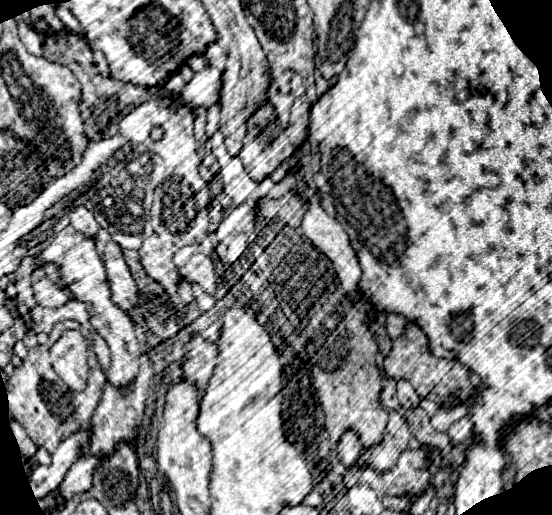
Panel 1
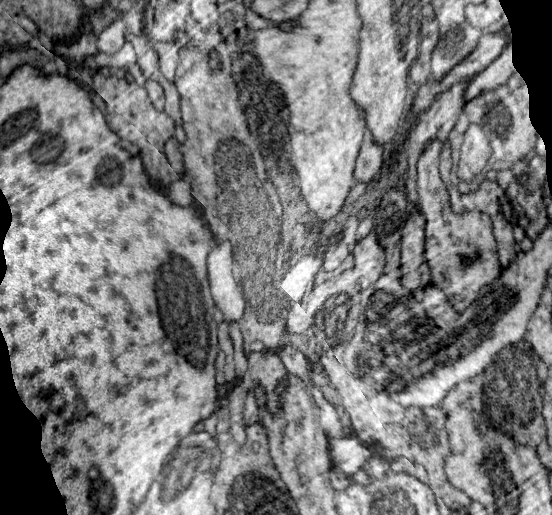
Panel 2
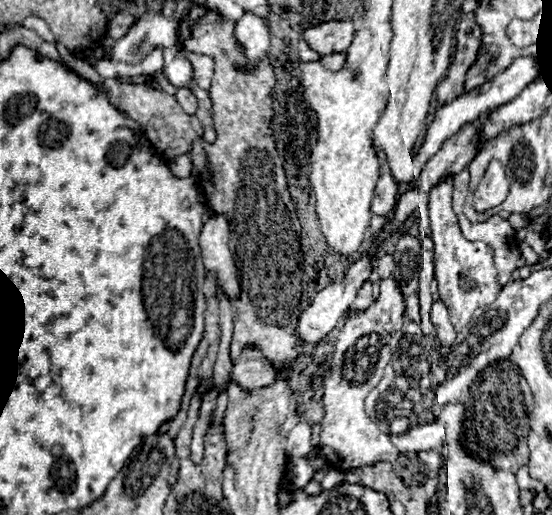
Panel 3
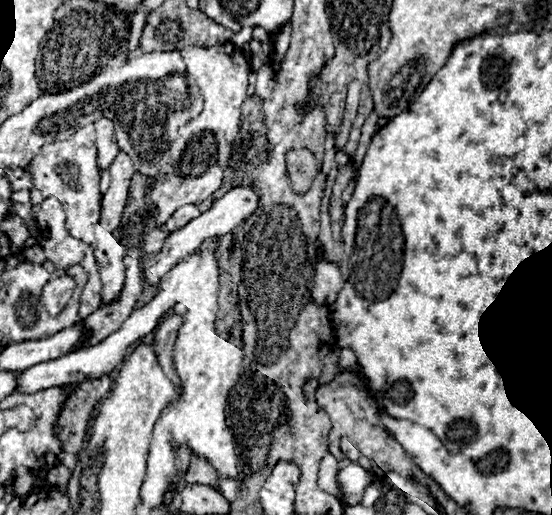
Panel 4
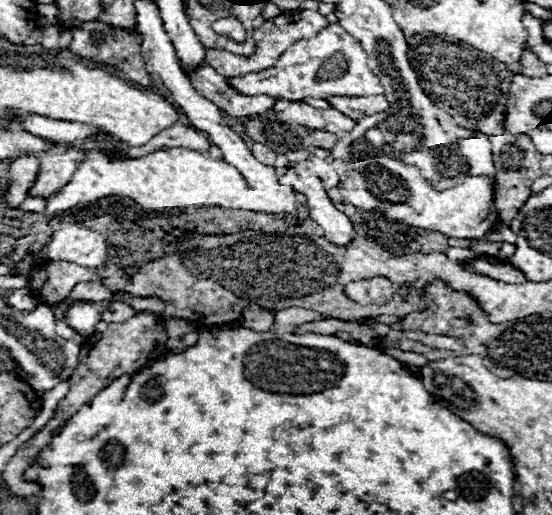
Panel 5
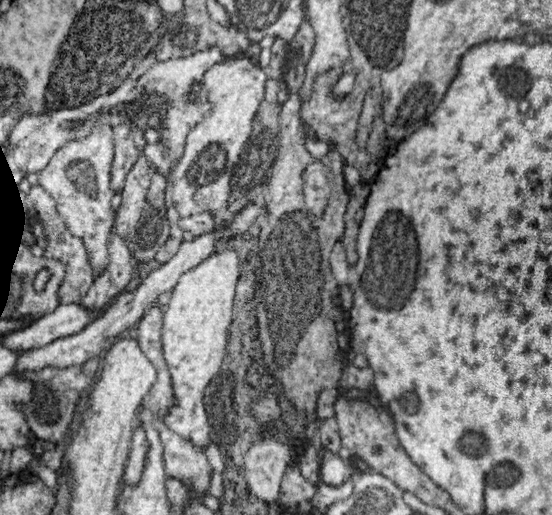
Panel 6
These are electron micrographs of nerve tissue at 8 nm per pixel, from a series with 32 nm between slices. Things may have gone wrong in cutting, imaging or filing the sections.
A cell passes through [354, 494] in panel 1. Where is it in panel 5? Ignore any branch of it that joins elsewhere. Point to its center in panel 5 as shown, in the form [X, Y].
[88, 248]

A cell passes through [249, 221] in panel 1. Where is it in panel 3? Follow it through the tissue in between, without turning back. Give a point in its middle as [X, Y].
[320, 318]

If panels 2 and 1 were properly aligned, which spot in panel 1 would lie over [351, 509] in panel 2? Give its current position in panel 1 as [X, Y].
[201, 32]

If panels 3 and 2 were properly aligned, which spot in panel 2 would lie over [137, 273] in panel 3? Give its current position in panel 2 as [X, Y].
[152, 299]

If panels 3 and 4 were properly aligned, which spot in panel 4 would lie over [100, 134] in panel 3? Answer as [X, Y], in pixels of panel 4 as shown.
[415, 419]

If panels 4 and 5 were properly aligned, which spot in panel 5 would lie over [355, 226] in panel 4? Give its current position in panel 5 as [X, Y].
[316, 346]

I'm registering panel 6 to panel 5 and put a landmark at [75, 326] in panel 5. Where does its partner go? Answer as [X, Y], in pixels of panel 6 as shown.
[344, 478]

